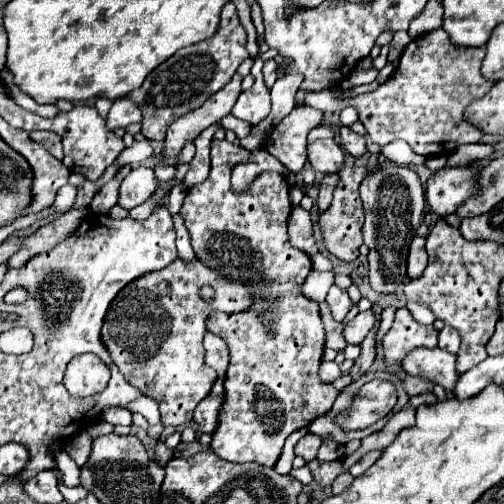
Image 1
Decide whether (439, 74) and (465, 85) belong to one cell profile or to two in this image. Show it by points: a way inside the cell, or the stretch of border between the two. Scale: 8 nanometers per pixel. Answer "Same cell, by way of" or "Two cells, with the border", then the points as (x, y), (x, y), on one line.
Same cell, by way of (452, 76)

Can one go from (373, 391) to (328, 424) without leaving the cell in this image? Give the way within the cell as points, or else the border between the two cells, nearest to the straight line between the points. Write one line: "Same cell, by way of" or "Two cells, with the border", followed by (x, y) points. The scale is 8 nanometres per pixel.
Two cells, with the border (347, 409), (343, 413), (340, 413), (337, 417), (337, 423), (339, 423), (339, 425), (344, 430), (359, 430), (367, 428), (368, 426), (372, 425)

